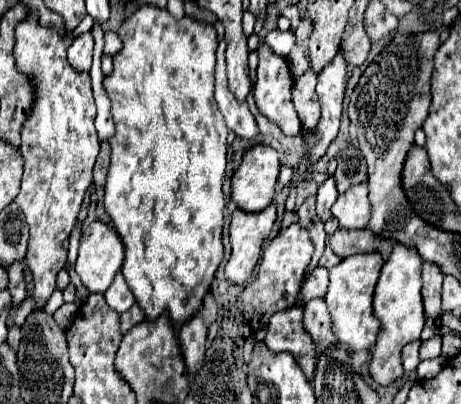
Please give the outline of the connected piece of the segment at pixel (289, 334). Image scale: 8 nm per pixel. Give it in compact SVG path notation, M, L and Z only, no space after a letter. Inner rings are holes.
M293 306L285 312L277 312L271 318L269 330L265 334L265 344L271 352L289 352L295 356L297 364L305 372L307 380L313 380L313 368L317 364L317 352L313 340L303 330L303 310Z

